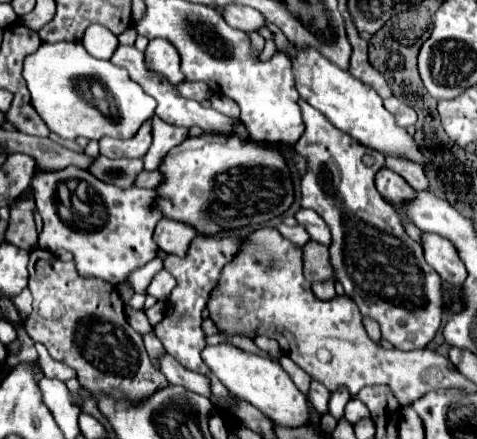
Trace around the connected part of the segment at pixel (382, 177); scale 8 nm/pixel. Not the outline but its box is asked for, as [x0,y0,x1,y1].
[376,168,414,204]

